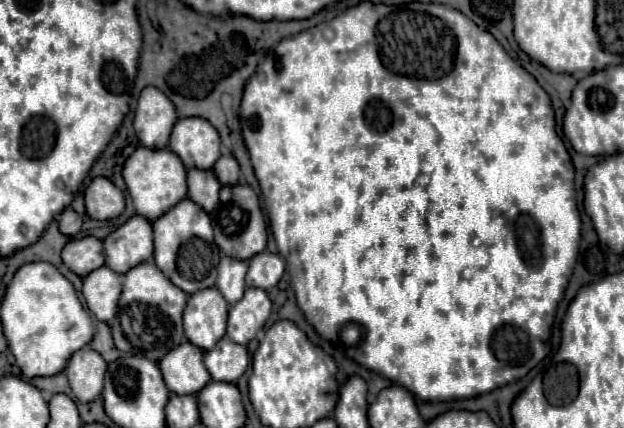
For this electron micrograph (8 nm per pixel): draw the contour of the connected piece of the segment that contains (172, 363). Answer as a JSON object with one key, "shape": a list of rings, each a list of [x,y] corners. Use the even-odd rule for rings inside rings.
{"shape":[[[185,341],[159,361],[165,385],[177,395],[195,395],[211,381],[203,367],[203,351]]]}

